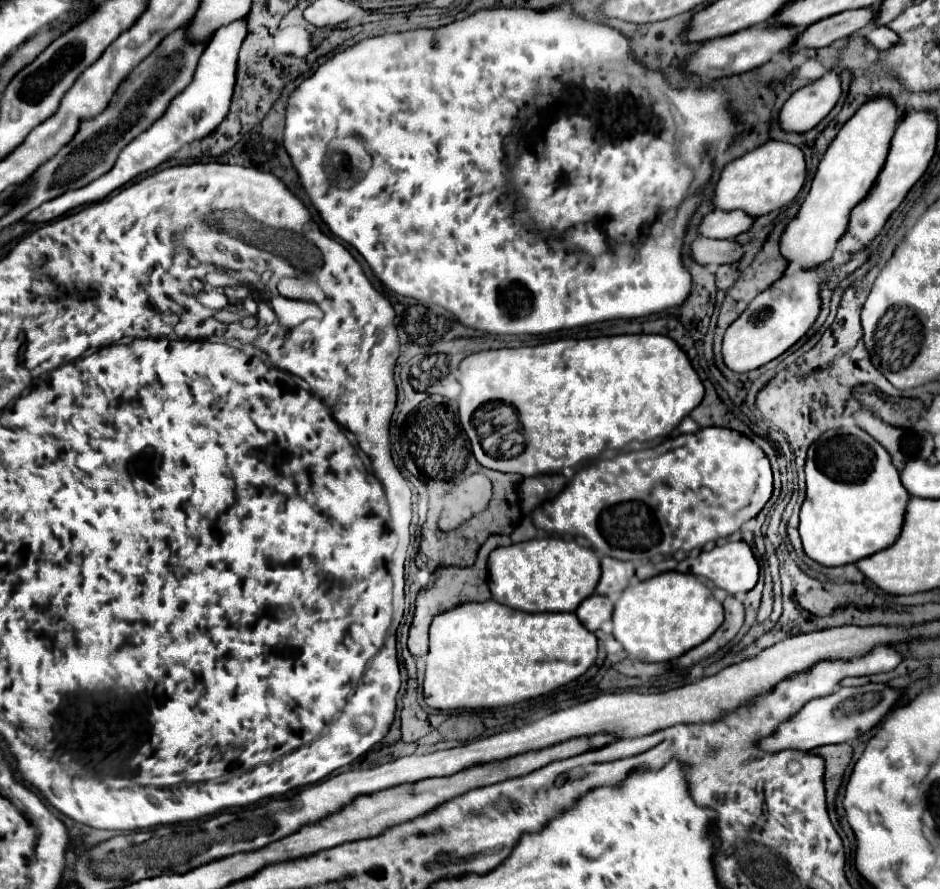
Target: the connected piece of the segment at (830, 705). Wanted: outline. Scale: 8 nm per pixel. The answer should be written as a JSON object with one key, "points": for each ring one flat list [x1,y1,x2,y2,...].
{"points":[[866,684,860,688,836,688,832,694,814,698,800,712,790,716,786,722,782,722,774,734,760,738,758,748,764,752,782,752,782,750,800,750,810,752,812,748,826,746,826,744,842,744,848,740,858,738,862,732,876,726,884,714,892,708,892,704,898,700,898,692,894,688,888,688,886,684]]}

